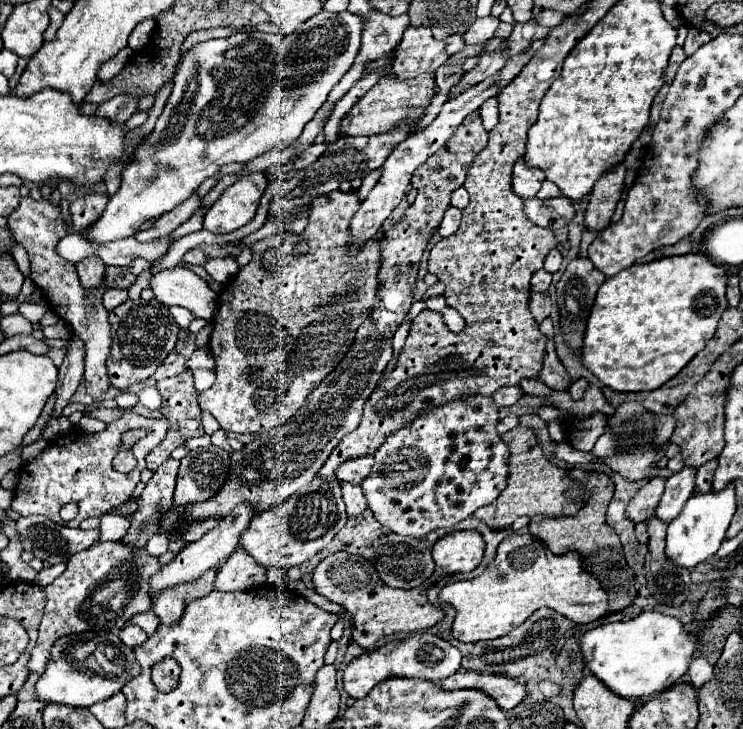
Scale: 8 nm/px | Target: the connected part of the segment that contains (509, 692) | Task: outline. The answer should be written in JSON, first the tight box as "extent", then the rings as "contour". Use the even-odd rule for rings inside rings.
{"extent":[439,671,527,711],"contour":[[[473,671],[455,673],[455,675],[447,677],[447,679],[441,679],[439,687],[445,687],[445,691],[483,689],[505,711],[517,707],[525,699],[525,695],[527,695],[525,685],[515,681],[515,679],[511,679],[511,677],[503,677],[503,675],[477,675]]]}

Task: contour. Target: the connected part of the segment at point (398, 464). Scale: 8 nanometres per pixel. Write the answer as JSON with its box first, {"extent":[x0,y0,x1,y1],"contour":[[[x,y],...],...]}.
{"extent":[363,397,509,537],"contour":[[[471,397],[465,401],[453,401],[419,415],[413,423],[393,433],[375,453],[375,463],[369,477],[363,481],[363,493],[375,519],[399,535],[425,537],[439,527],[451,527],[473,515],[475,509],[493,503],[507,479],[509,449],[501,441],[495,425],[499,421],[499,409],[491,397]]]}

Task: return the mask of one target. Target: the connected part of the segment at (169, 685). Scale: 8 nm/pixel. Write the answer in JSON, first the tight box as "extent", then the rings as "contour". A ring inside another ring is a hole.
{"extent":[153,659,181,691],"contour":[[[163,659],[153,667],[153,681],[161,691],[171,691],[177,685],[181,667],[175,663],[175,659]]]}

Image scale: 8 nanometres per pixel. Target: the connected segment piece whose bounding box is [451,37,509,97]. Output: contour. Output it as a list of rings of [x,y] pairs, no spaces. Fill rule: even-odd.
[[[491,37],[489,41],[483,43],[481,53],[477,55],[479,63],[475,65],[475,69],[465,73],[461,77],[461,81],[451,89],[451,97],[455,97],[455,95],[463,93],[465,89],[481,83],[483,79],[495,75],[495,71],[499,71],[499,67],[503,67],[503,63],[509,59],[509,55],[499,55],[499,51],[495,51],[495,47],[499,47],[499,43],[503,43],[503,39],[499,39],[499,37]]]

